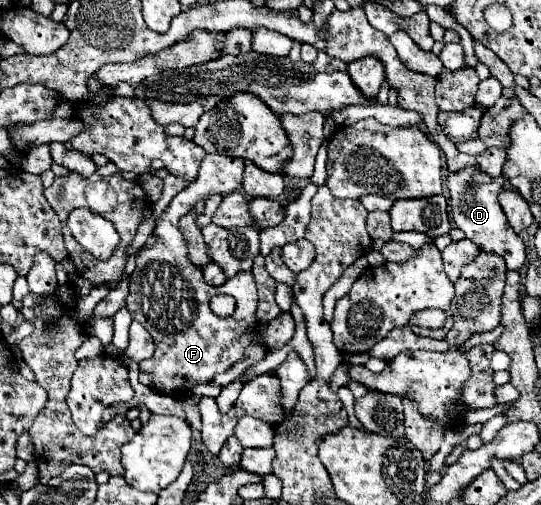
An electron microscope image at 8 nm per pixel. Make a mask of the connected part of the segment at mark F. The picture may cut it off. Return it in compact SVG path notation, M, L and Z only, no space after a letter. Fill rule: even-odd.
M206 154L200 170L198 170L198 178L180 194L176 194L168 206L168 210L164 210L162 218L156 222L154 228L154 236L160 240L158 244L152 246L144 246L142 252L136 256L136 270L130 276L130 284L128 284L128 298L126 298L126 310L132 314L132 318L136 322L140 322L154 338L156 350L154 356L140 362L140 382L148 388L152 388L154 392L160 394L168 394L168 396L176 396L178 394L186 394L190 392L194 386L198 384L208 384L214 380L216 374L226 372L228 368L232 368L236 362L244 360L246 354L246 346L250 346L256 336L258 336L258 326L256 324L256 306L258 306L258 294L256 294L256 284L252 280L252 272L239 272L228 280L228 284L224 286L208 286L204 284L202 272L200 268L196 268L186 254L186 242L180 236L178 230L178 220L180 216L188 214L190 206L194 206L198 200L206 200L210 194L226 194L226 192L234 192L240 188L240 180L242 180L242 172L244 172L244 160L240 158L228 158L228 156L220 156L220 154ZM214 294L230 294L236 298L236 312L228 318L218 318L216 314L212 314L208 300Z

